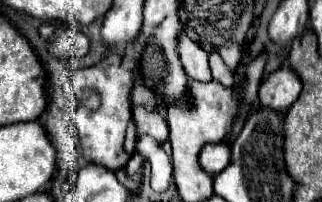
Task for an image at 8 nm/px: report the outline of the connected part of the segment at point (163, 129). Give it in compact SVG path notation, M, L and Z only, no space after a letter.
M136 109L134 113L134 123L136 123L136 143L140 141L142 135L152 137L158 145L162 145L168 139L168 125L164 121L164 113L146 113L144 109Z

